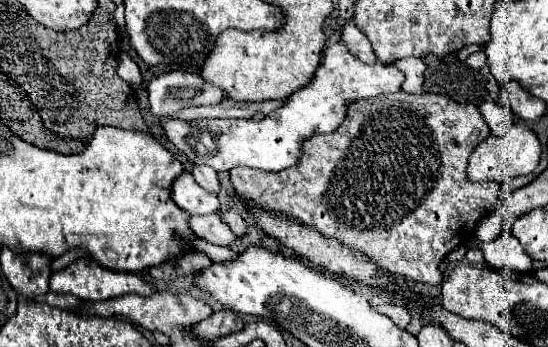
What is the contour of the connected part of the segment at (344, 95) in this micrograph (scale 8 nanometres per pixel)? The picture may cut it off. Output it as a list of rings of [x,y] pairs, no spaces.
[[[343,40],[329,44],[323,64],[313,82],[303,90],[291,94],[281,108],[269,112],[261,120],[167,120],[163,124],[167,140],[185,154],[191,164],[209,164],[217,172],[229,172],[235,166],[249,166],[259,170],[285,170],[299,162],[303,142],[315,134],[333,132],[343,120],[347,106],[355,100],[367,100],[379,94],[393,94],[401,90],[405,76],[393,64],[365,64],[355,58]]]

